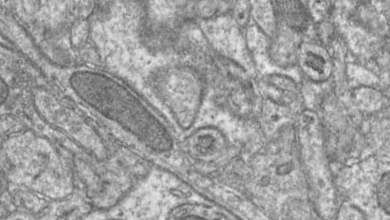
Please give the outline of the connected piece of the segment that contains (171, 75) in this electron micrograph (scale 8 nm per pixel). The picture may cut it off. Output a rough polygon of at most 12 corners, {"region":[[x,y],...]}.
{"region":[[191,67],[161,72],[156,86],[179,125],[188,128],[201,102]]}

